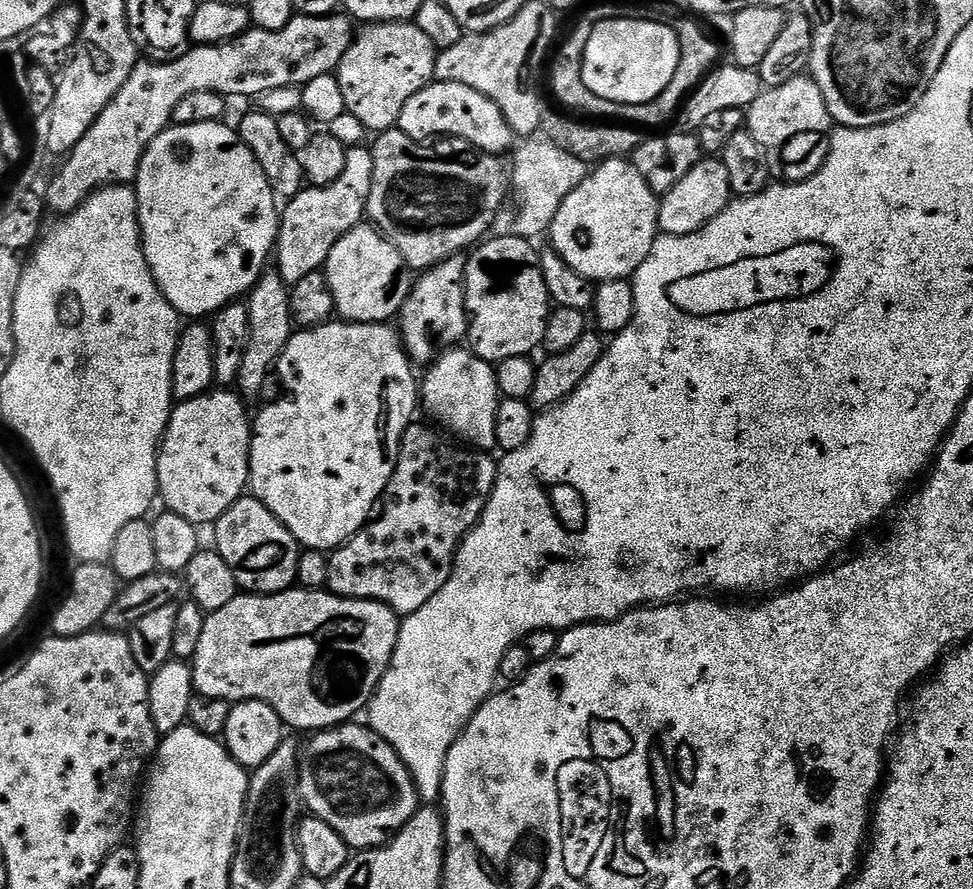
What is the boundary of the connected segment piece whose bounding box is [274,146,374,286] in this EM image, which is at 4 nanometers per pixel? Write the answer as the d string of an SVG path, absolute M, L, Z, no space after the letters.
M352 146L346 154L346 170L342 170L338 182L330 182L330 186L325 188L305 187L283 205L280 233L274 249L274 268L285 284L297 284L306 278L306 274L314 274L323 269L338 238L357 228L365 219L373 182L374 158L371 147Z

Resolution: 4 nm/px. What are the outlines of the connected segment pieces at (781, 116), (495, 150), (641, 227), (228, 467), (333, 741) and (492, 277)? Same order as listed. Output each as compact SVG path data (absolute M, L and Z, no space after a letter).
M801 74L782 82L777 88L764 88L746 110L746 130L754 134L754 142L762 146L773 181L800 184L824 165L834 121L811 75Z
M436 80L418 90L418 94L414 94L414 98L408 99L406 106L402 106L398 127L402 134L421 142L440 137L465 140L467 144L493 154L504 154L514 144L512 131L502 110L498 110L498 106L494 106L486 94L478 94L478 90L462 86L462 82Z
M631 159L601 160L589 171L582 184L566 195L565 201L558 206L550 229L551 247L585 281L623 280L635 274L638 266L646 262L660 232L659 213L657 193L646 186L646 180L638 174Z
M209 390L203 392L200 396L195 396L189 400L181 400L173 407L172 417L168 420L168 425L164 431L164 437L160 439L160 453L158 454L158 462L156 463L156 473L158 474L158 496L162 501L163 507L167 511L174 514L182 514L182 518L189 520L191 524L197 526L215 525L218 518L222 518L222 514L226 514L226 510L230 510L230 506L234 506L234 502L245 495L246 489L250 484L250 477L248 475L248 463L250 462L250 446L252 445L252 424L250 423L250 412L244 409L245 401L241 399L235 391L232 390Z
M349 722L335 728L320 730L311 737L308 745L303 745L298 760L298 791L303 804L311 815L322 822L334 826L338 834L348 843L349 849L381 848L388 843L421 807L420 795L412 782L410 770L398 758L390 742L386 742L371 727L360 722Z
M513 234L507 236L496 236L485 239L483 242L475 245L467 253L467 264L465 266L464 274L464 305L468 311L468 334L466 337L466 344L470 351L478 358L488 361L489 364L495 366L501 360L506 358L518 358L519 356L531 357L532 351L535 348L539 349L544 342L544 335L546 334L546 322L548 321L548 314L550 311L550 301L548 299L548 291L546 290L546 282L542 278L542 270L540 269L540 258L537 249L532 249L533 246L527 239Z

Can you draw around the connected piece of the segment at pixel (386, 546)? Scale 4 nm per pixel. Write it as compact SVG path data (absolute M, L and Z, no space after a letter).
M419 422L408 425L403 438L400 440L400 453L396 459L396 469L390 478L388 488L384 491L382 507L379 509L378 515L328 556L328 582L326 588L332 595L345 596L347 600L376 600L380 604L391 608L397 616L403 618L414 614L414 610L422 610L422 606L426 606L426 602L430 602L430 598L434 598L434 594L438 594L438 590L442 590L442 586L446 586L446 582L452 573L452 561L456 558L456 549L460 547L460 541L468 535L470 529L476 527L480 515L484 513L484 508L488 505L488 499L496 485L498 464L495 459L491 460L488 457L491 455L487 451L469 450L467 447L457 446L455 443L452 443L453 445L447 444L443 440L445 437L435 427L432 428L427 428L426 425L419 424Z

